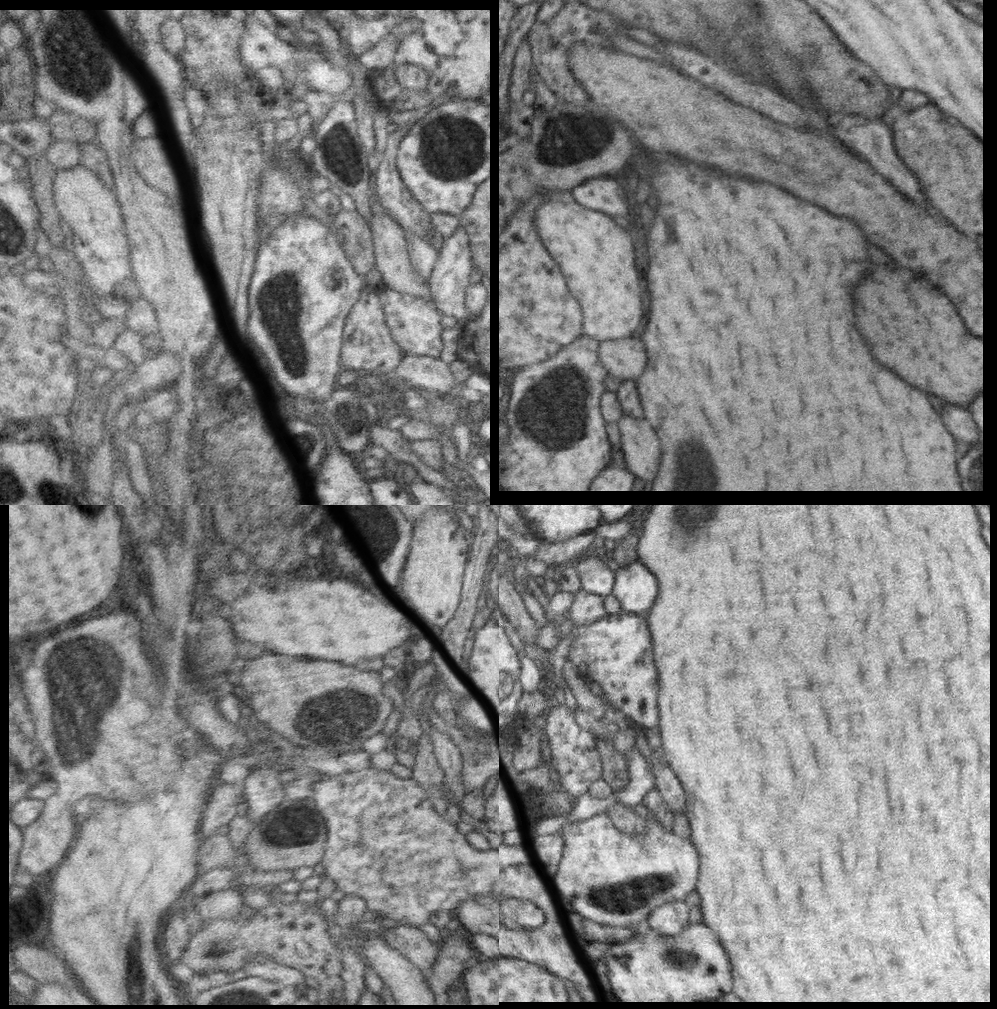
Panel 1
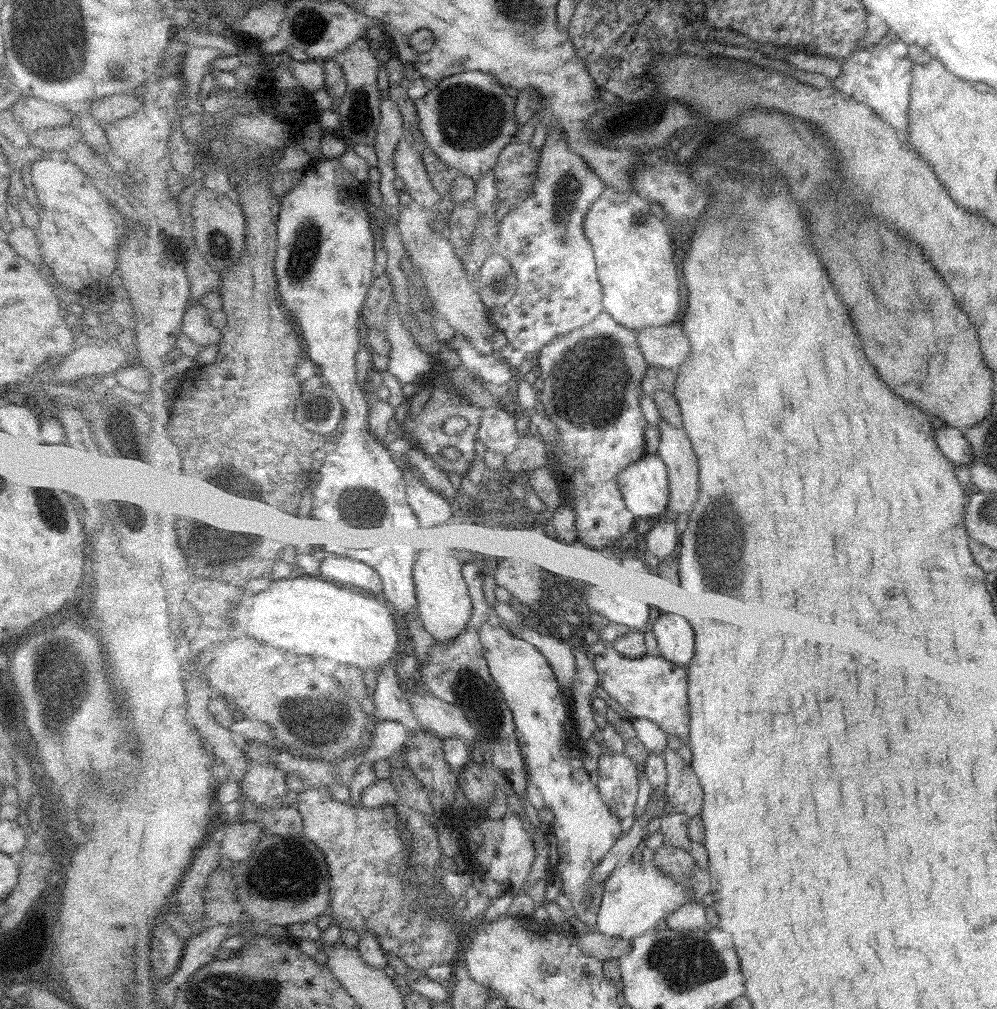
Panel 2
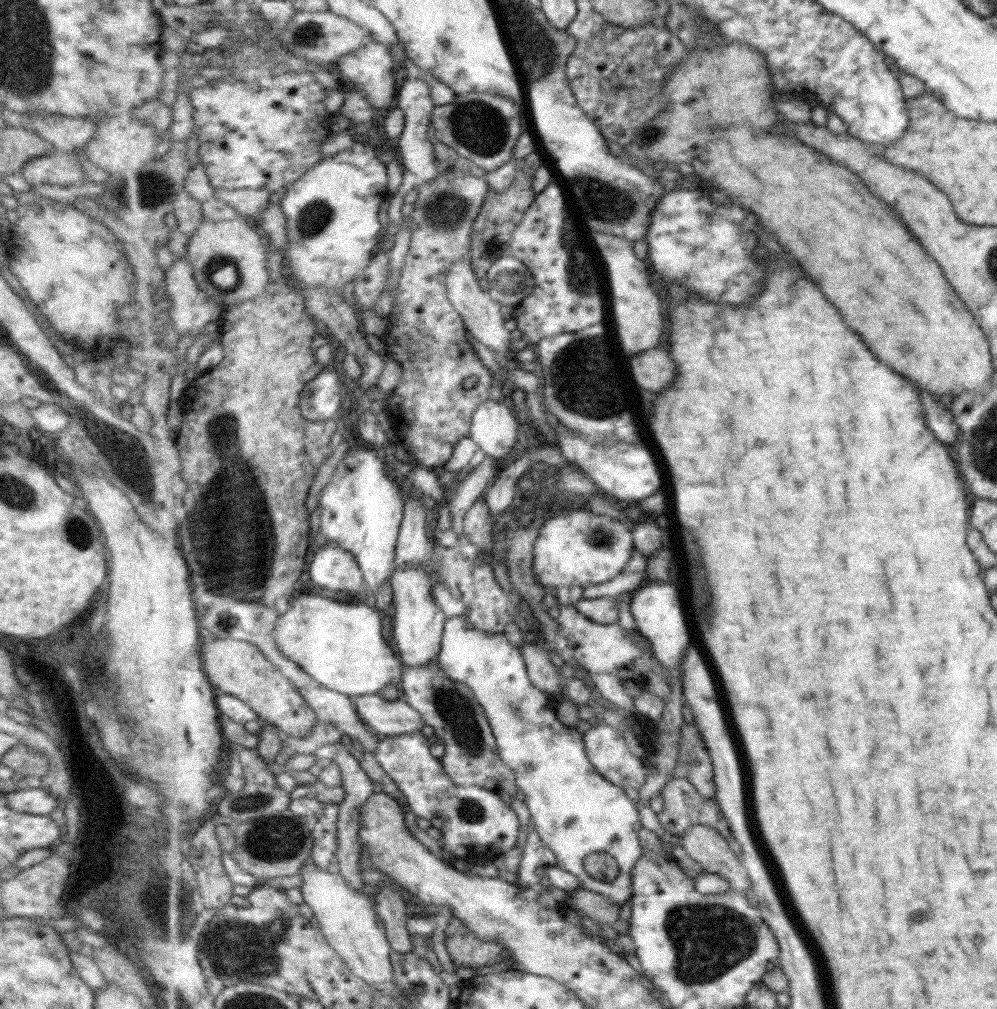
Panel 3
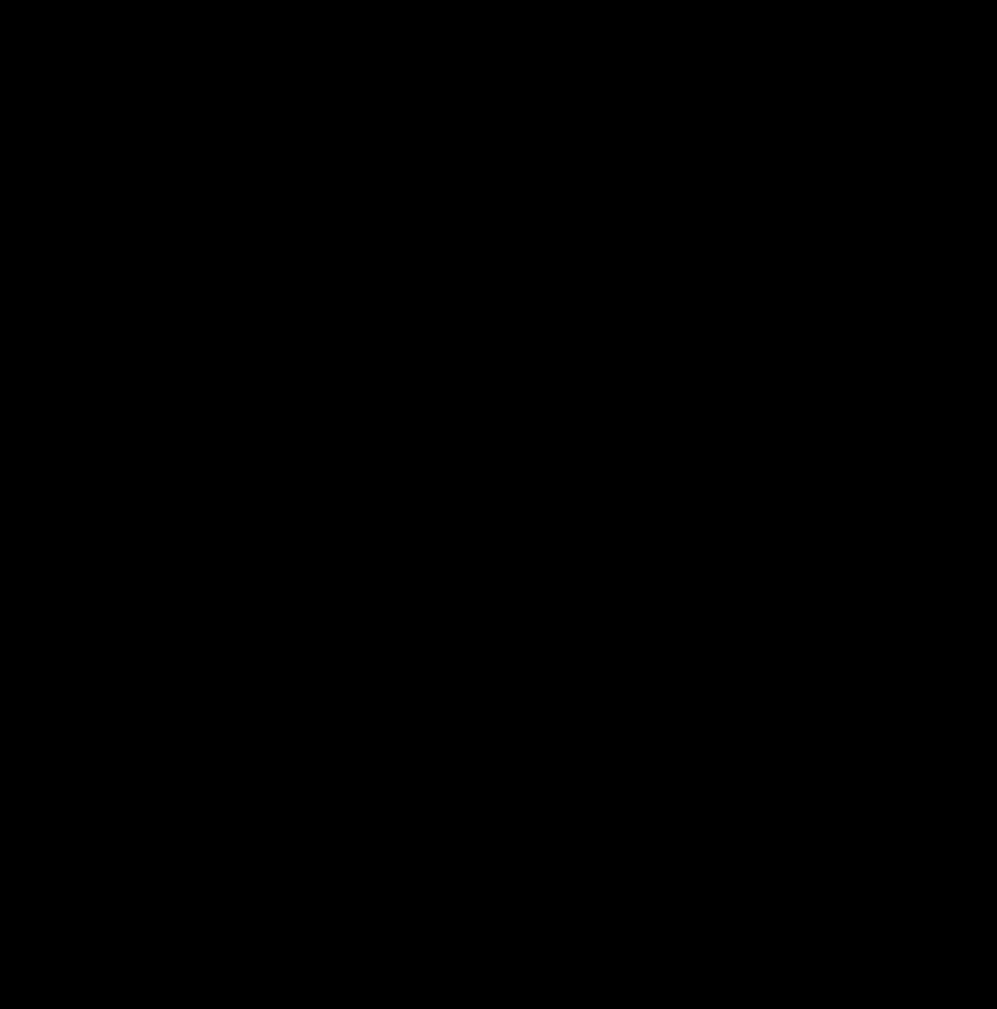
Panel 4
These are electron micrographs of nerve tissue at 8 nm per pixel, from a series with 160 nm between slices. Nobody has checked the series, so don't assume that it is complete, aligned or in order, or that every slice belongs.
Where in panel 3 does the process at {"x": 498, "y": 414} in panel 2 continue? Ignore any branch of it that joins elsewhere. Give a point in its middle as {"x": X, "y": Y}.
{"x": 493, "y": 426}

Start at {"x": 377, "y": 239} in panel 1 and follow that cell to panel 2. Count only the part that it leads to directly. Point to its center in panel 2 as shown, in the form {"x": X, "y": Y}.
{"x": 447, "y": 283}

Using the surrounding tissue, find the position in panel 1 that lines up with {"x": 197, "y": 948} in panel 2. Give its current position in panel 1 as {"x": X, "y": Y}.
{"x": 198, "y": 906}

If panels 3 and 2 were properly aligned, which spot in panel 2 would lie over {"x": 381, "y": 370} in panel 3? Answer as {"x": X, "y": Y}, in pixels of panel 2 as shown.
{"x": 384, "y": 396}

